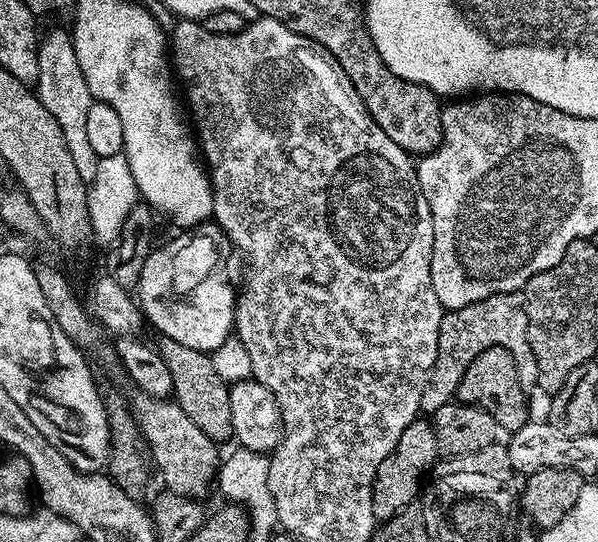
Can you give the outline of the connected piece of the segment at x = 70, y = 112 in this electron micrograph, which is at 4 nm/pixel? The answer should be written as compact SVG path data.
M54 29L41 38L38 46L38 80L36 92L40 103L48 107L52 119L60 123L60 131L64 131L64 143L68 143L68 151L76 163L76 171L86 182L91 182L96 175L99 157L92 151L87 136L88 109L94 103L94 96L88 91L88 83L84 83L84 71L80 71L80 62L76 60L74 39L69 32Z

